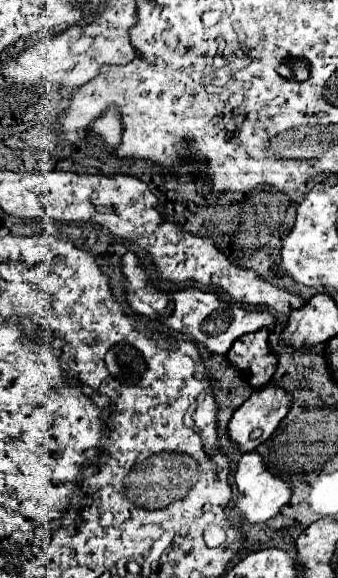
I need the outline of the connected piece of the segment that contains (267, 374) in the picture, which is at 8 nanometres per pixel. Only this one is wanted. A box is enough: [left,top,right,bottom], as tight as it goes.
[226,329,276,389]

